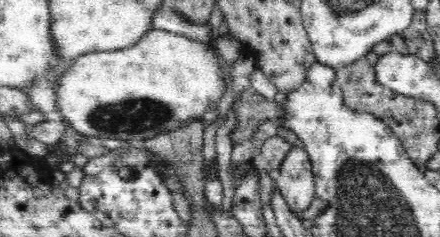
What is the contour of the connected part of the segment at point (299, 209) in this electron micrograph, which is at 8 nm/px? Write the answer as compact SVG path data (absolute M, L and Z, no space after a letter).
M294 145L290 149L290 152L286 154L284 162L282 162L278 172L274 176L275 186L278 188L279 196L284 197L286 204L294 214L302 214L310 206L312 200L314 200L315 189L315 176L312 172L311 160L306 149L302 148L302 146Z

